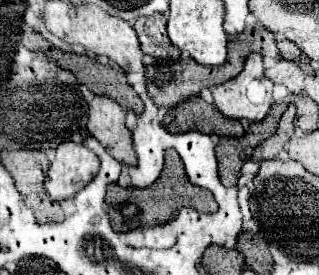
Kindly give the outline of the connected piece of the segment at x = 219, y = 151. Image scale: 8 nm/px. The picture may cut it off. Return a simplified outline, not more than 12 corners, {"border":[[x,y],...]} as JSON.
{"border":[[278,117],[250,123],[238,139],[216,145],[222,185],[234,187],[242,163],[262,143]]}

